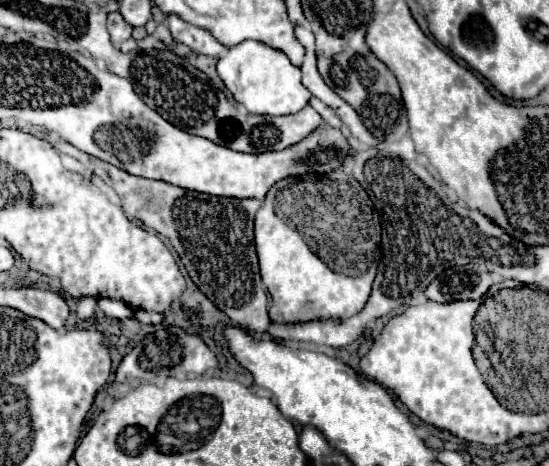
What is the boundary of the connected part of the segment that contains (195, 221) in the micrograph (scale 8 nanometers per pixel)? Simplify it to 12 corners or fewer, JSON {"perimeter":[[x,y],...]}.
{"perimeter":[[74,148],[166,236],[234,324],[264,334],[256,198],[132,176]]}

